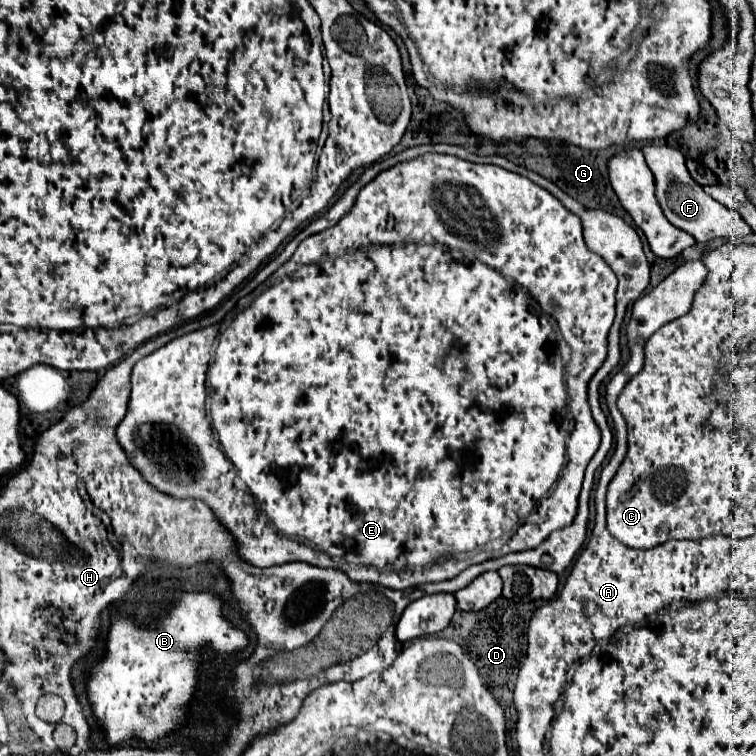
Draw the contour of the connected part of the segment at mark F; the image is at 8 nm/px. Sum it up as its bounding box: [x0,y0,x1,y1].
[642,143,750,243]

